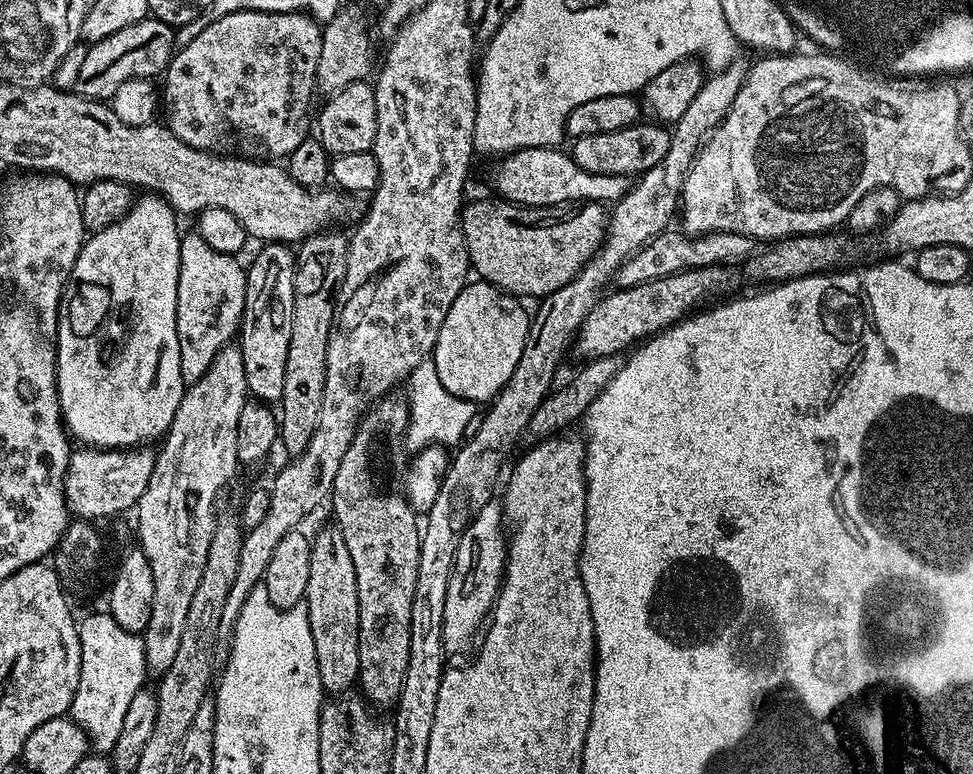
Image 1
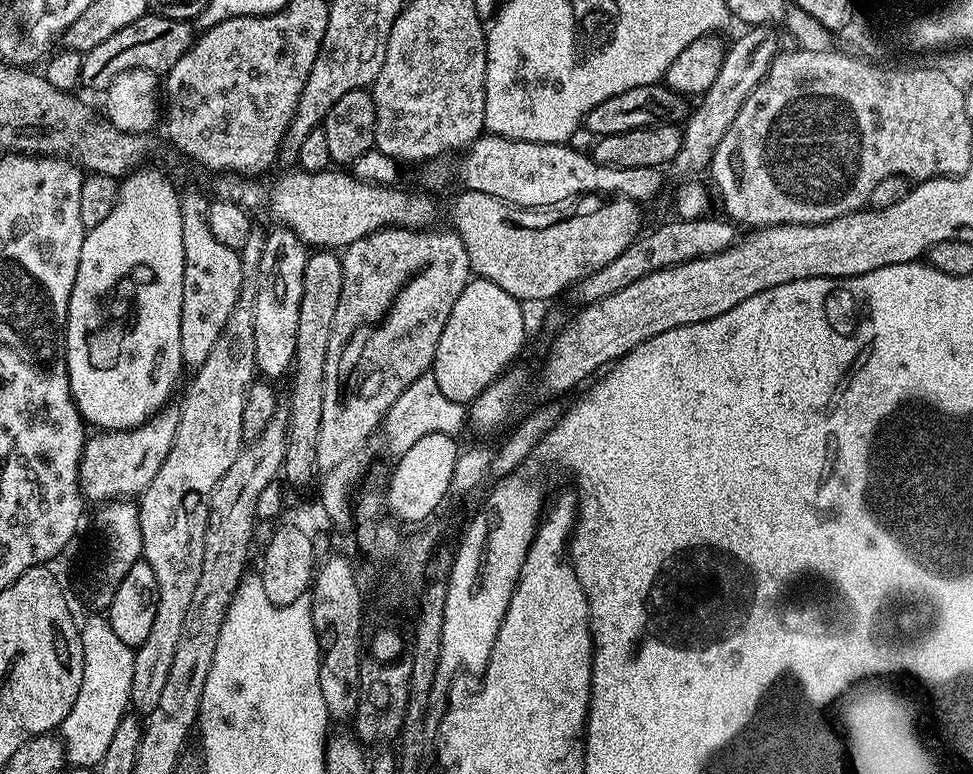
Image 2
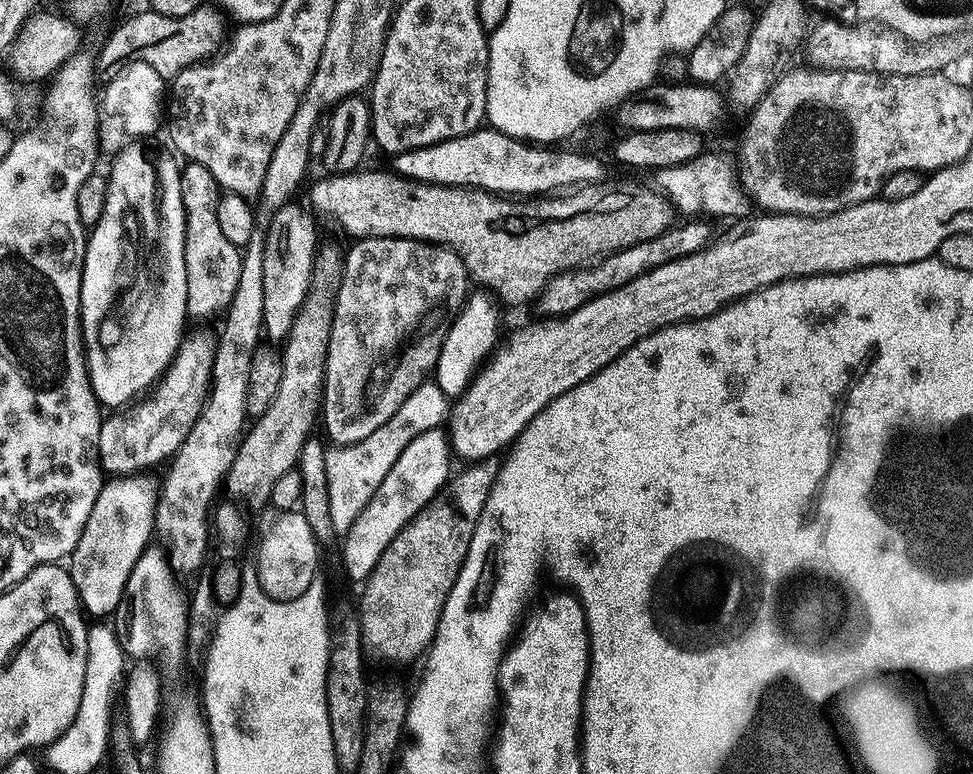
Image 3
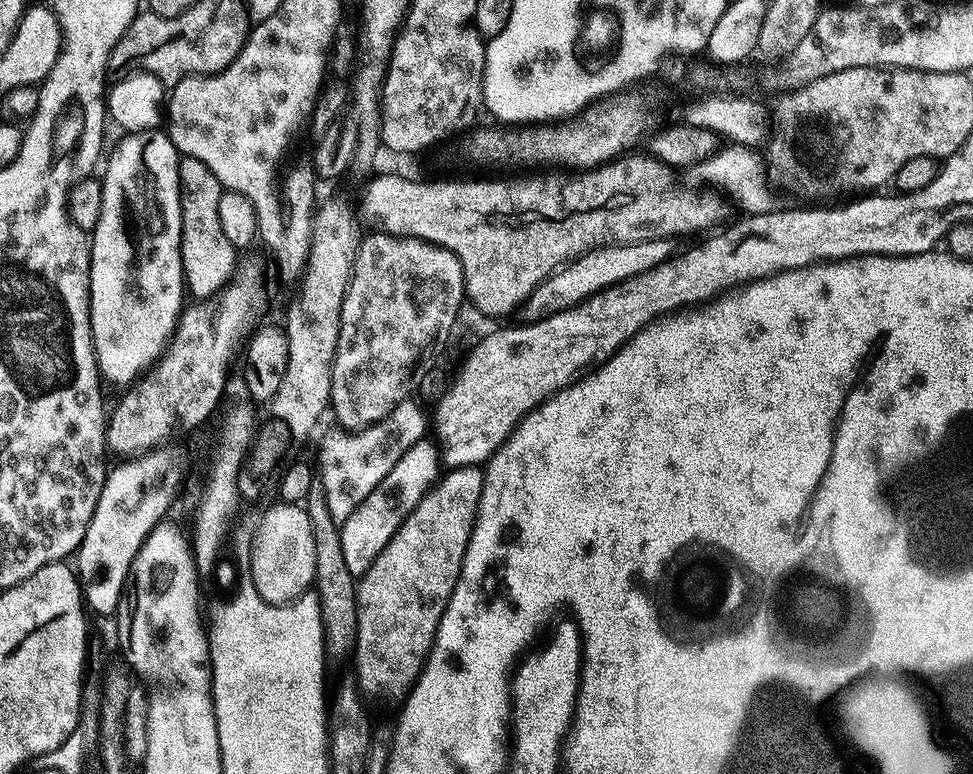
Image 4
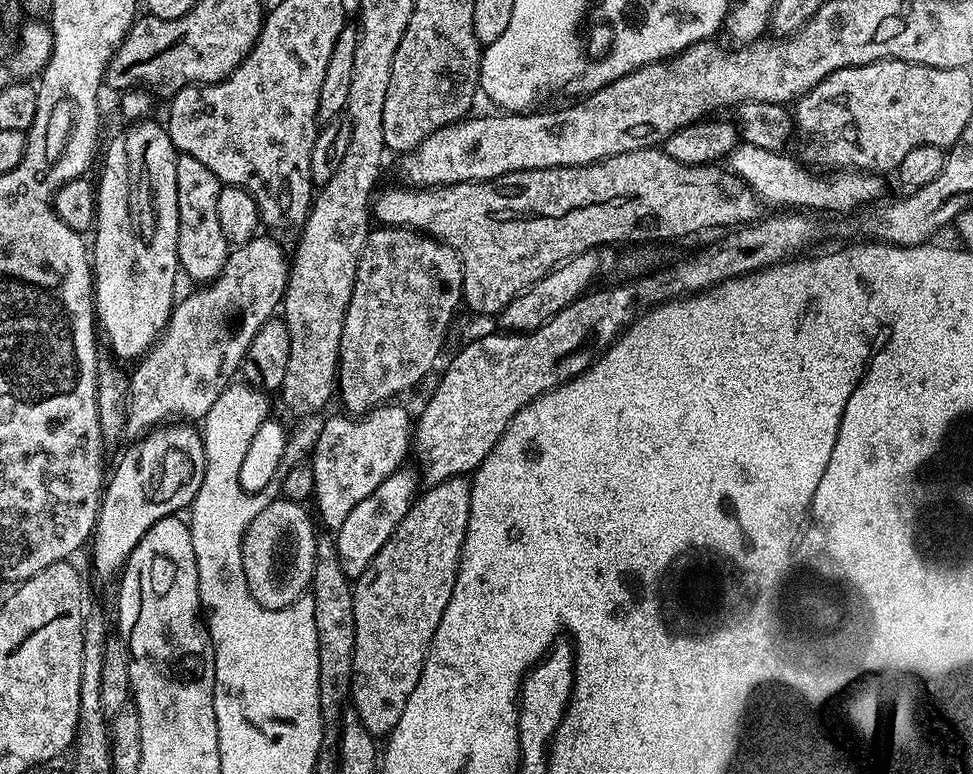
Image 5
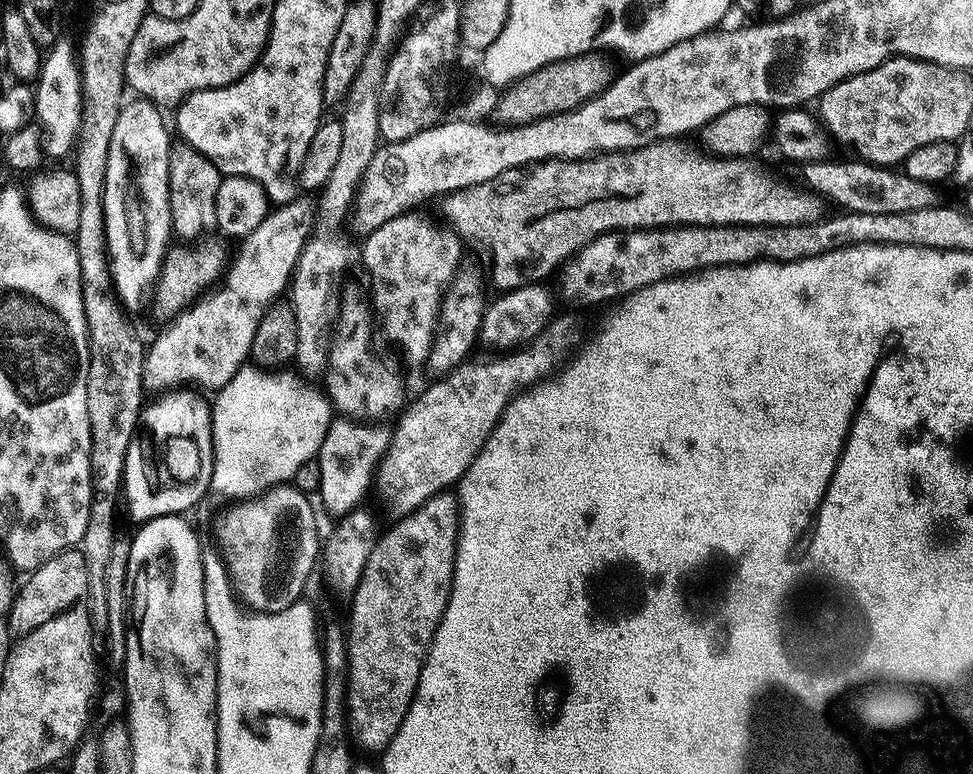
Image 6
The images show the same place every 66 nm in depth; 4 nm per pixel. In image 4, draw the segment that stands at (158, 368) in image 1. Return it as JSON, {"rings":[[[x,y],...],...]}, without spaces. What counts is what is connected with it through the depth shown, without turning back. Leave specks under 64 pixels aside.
{"rings":[[[121,135],[104,168],[102,214],[90,232],[88,265],[88,322],[96,367],[107,383],[123,386],[141,379],[164,355],[186,304],[180,257],[180,160],[162,160],[158,168],[150,168],[138,164],[134,156],[130,160],[128,150],[130,138]]]}

